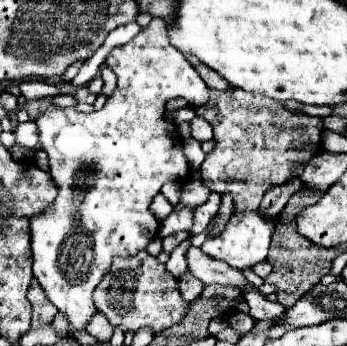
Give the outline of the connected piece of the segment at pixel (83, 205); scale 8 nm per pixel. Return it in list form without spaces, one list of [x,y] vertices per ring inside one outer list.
[[[153,18],[131,42],[115,48],[105,62],[117,74],[117,88],[101,110],[83,114],[75,108],[49,108],[35,120],[41,148],[49,156],[49,174],[57,184],[57,198],[43,212],[29,216],[33,274],[49,302],[69,318],[73,330],[83,330],[97,312],[91,296],[109,272],[113,258],[133,256],[157,236],[159,220],[149,212],[151,198],[167,182],[181,182],[191,174],[177,126],[165,120],[165,104],[171,98],[182,97],[189,105],[200,106],[209,98],[209,88],[195,66],[165,38],[163,18]]]

